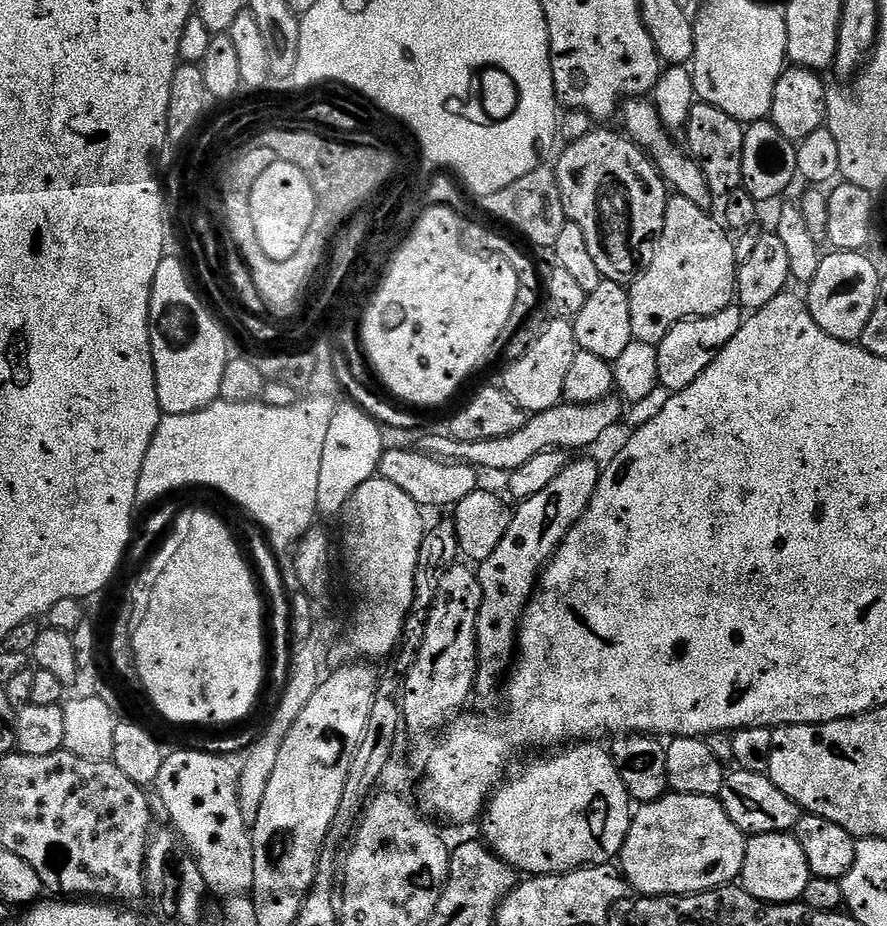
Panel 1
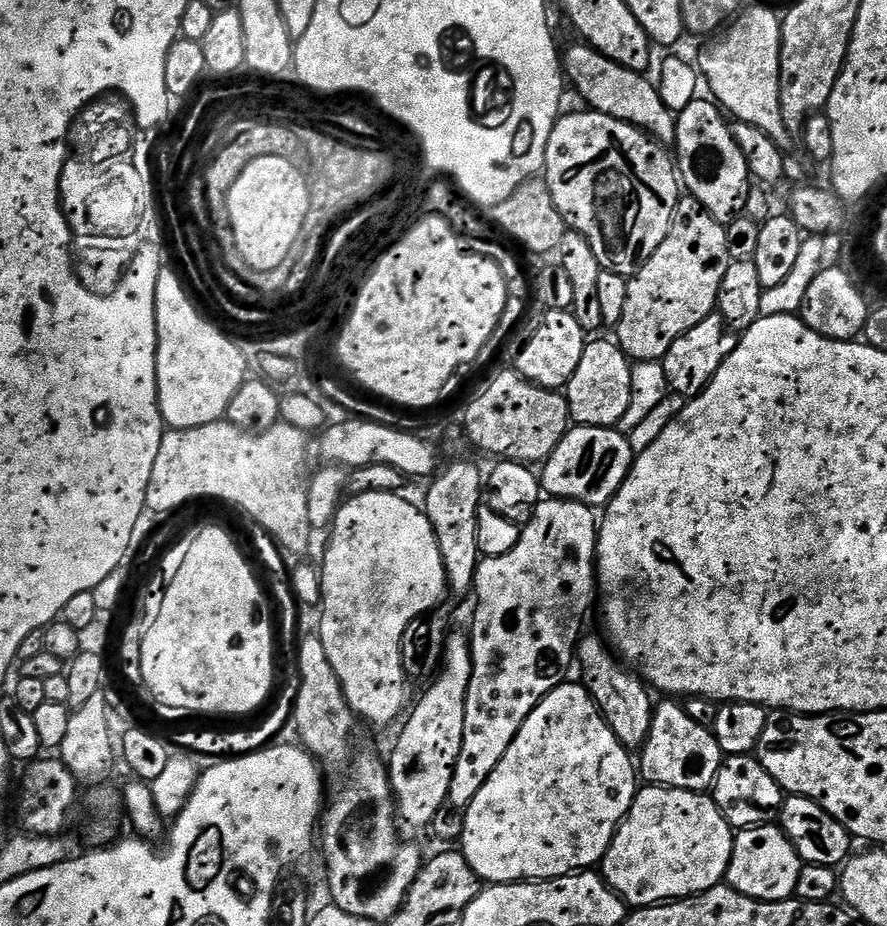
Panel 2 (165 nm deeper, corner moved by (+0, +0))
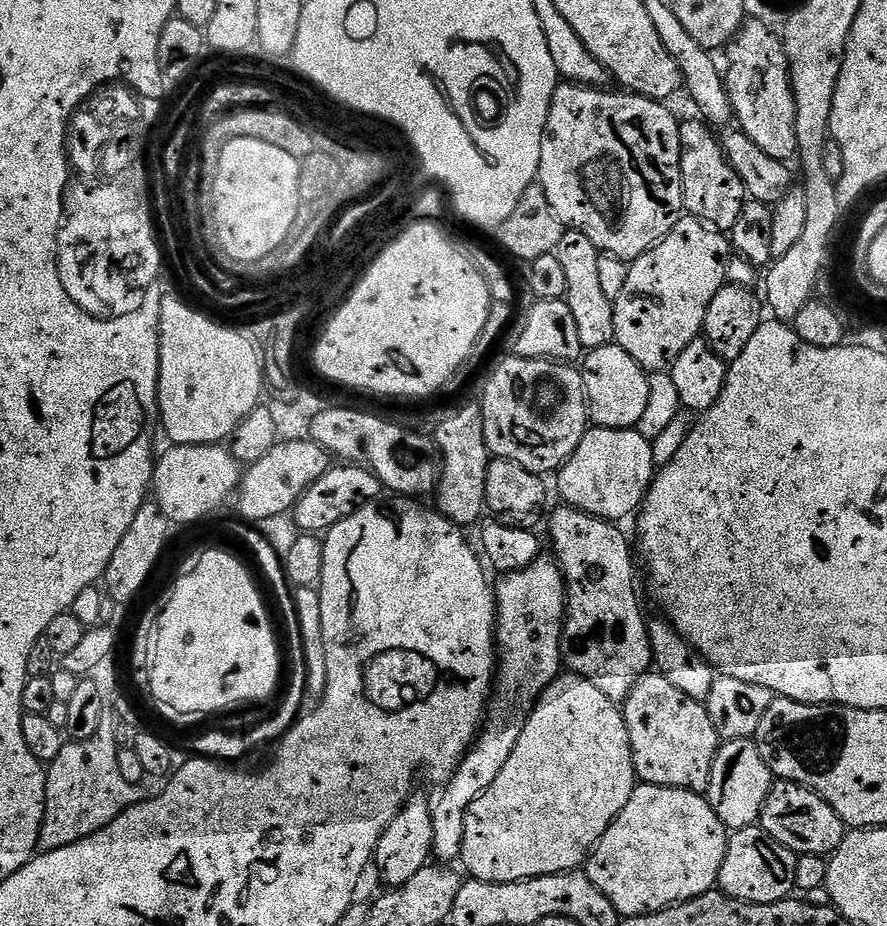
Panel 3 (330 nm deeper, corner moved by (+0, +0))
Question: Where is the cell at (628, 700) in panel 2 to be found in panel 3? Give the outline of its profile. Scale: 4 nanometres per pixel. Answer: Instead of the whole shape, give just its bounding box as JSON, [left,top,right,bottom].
[548,506,653,702]

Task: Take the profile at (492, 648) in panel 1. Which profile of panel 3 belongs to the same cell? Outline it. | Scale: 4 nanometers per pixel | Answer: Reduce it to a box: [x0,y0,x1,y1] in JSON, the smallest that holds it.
[431,554,566,866]

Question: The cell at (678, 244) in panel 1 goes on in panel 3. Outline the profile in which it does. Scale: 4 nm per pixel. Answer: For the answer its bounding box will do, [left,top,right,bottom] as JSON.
[614,218,734,373]

